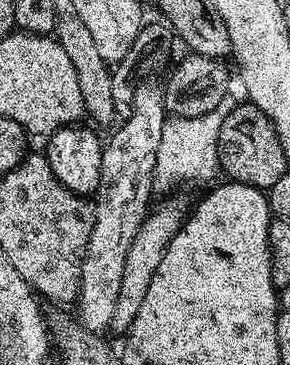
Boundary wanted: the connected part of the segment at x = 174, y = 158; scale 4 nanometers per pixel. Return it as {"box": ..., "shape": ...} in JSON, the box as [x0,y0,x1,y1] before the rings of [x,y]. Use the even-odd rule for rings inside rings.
{"box":[154,94,237,192],"shape":[[[228,94],[223,97],[218,108],[209,110],[209,114],[197,118],[168,118],[161,130],[161,146],[157,146],[157,166],[155,167],[154,191],[167,192],[174,184],[183,184],[186,180],[207,180],[219,167],[219,135],[221,122],[232,112],[237,103],[236,97]]]}

